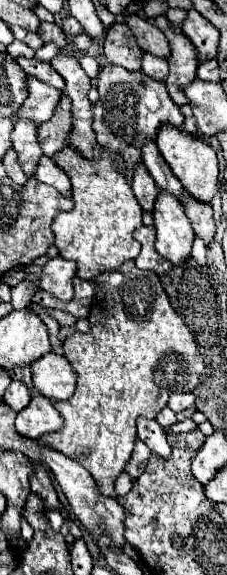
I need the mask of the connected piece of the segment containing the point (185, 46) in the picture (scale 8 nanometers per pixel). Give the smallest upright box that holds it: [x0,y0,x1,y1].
[154,17,198,107]

